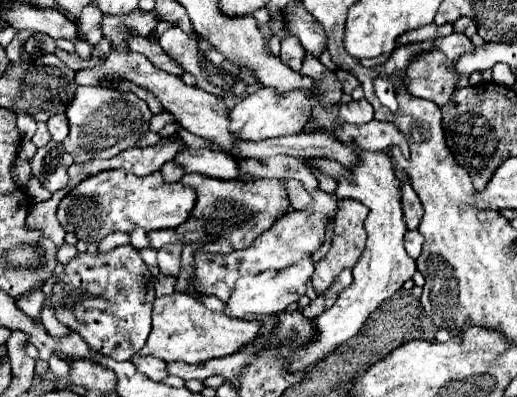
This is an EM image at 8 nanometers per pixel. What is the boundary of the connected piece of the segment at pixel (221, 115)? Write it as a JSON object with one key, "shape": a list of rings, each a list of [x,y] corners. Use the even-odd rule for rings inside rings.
{"shape":[[[111,52],[111,56],[103,62],[103,66],[99,66],[99,70],[79,70],[75,74],[75,84],[95,86],[105,74],[125,76],[129,82],[151,90],[187,132],[201,136],[205,140],[211,140],[211,142],[219,144],[221,150],[235,154],[233,152],[235,136],[231,136],[231,132],[229,132],[229,116],[227,116],[229,110],[219,96],[207,94],[205,90],[201,90],[197,86],[183,84],[183,80],[179,76],[173,76],[169,72],[163,72],[161,68],[155,68],[145,56],[141,56],[137,52]]]}

